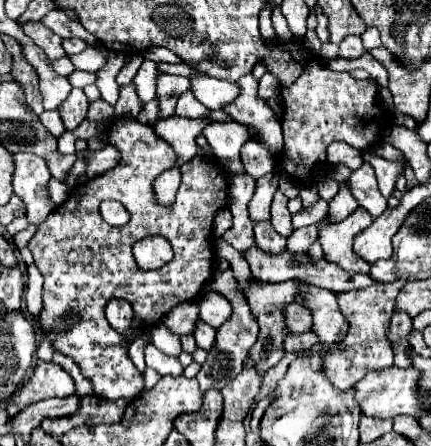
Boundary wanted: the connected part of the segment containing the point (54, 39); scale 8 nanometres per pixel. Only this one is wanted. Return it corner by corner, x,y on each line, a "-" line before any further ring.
27,22
21,28
39,48
43,48
43,52
47,54
47,58
51,62
65,56
65,50
61,46
61,38
57,34
53,34
49,28
45,28
41,22

